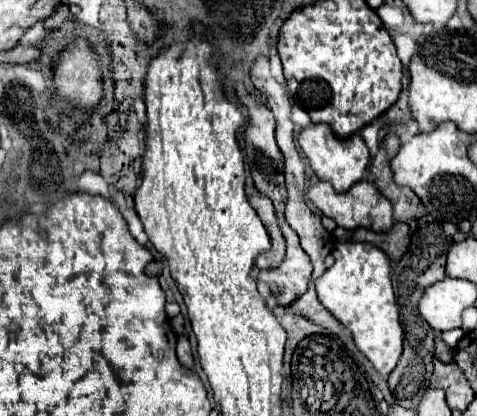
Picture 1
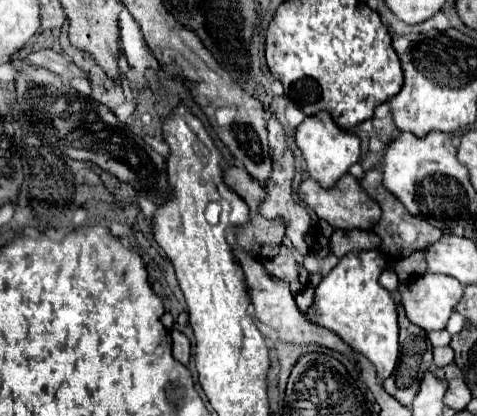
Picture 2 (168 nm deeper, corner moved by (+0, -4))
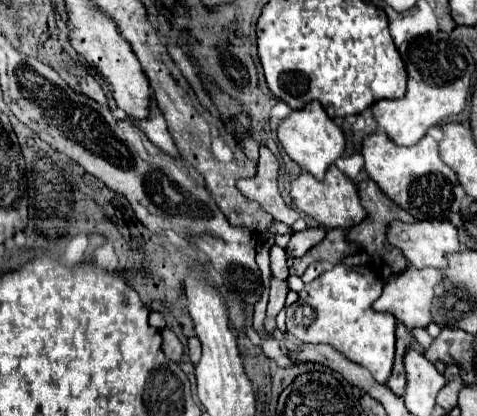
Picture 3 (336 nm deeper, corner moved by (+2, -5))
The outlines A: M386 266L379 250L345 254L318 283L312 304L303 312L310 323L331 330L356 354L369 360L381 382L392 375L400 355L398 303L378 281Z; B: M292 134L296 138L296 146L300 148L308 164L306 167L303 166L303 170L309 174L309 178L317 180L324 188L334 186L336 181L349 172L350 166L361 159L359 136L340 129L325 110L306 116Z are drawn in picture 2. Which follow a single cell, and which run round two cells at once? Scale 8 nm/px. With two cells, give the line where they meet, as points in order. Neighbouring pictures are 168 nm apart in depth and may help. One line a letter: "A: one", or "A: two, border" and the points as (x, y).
A: one
B: one

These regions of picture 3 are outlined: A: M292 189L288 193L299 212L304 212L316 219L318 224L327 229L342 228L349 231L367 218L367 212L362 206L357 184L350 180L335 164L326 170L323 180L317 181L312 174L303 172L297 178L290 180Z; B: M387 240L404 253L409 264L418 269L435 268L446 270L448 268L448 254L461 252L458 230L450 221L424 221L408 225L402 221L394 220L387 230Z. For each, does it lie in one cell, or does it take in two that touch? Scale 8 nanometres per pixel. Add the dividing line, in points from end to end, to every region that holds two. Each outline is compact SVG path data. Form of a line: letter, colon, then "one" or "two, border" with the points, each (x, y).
A: one
B: one

